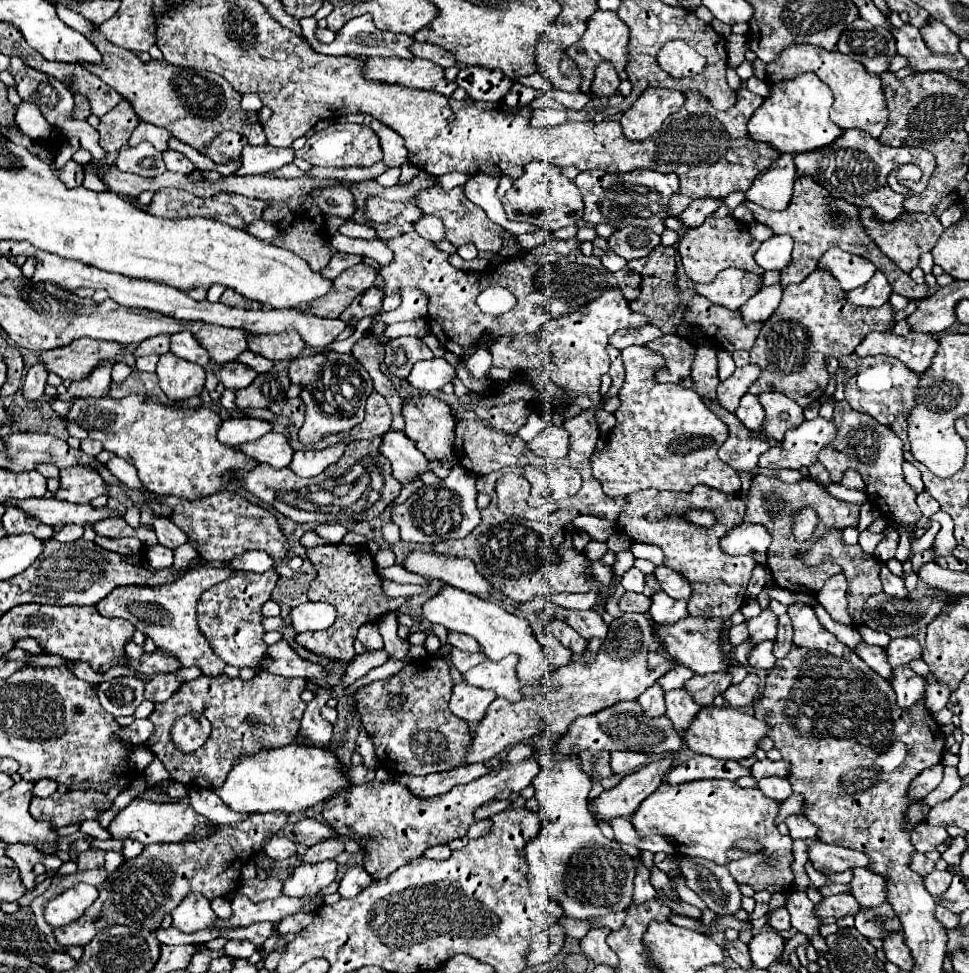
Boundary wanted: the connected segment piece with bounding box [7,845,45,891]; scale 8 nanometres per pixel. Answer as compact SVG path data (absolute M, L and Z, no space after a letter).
M9 845L7 857L11 857L17 863L19 871L21 871L21 881L23 881L25 889L33 891L37 887L37 881L35 881L37 875L33 871L33 867L37 863L43 863L45 855L39 853L39 851L35 851L35 849L31 849L29 845Z

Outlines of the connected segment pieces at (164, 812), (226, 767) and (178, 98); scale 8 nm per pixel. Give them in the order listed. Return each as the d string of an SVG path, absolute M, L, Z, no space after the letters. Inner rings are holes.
M133 799L107 827L113 839L135 839L143 845L149 843L171 843L171 841L183 841L189 837L205 837L215 823L207 821L203 815L195 813L191 805L183 803L149 803L141 799Z
M267 671L257 673L253 681L241 681L239 677L233 679L225 673L219 677L203 675L195 681L183 683L171 699L155 705L155 711L149 715L149 719L155 723L155 733L147 745L163 761L173 781L179 781L187 787L219 789L241 757L251 757L263 749L275 749L293 743L297 735L297 721L301 721L307 707L301 699L305 685L307 681L287 679ZM187 713L199 713L213 725L207 743L193 753L183 753L171 739L173 723Z
M99 33L93 35L93 43L101 51L103 61L99 65L85 67L91 69L125 99L129 99L141 121L169 129L173 137L191 145L193 149L209 147L223 131L243 133L243 137L249 139L249 145L267 143L257 113L247 113L241 109L241 95L221 75L199 69L183 69L167 63L165 59L151 59L149 63L141 63L141 59L133 51L125 51L111 45L103 37L99 37Z

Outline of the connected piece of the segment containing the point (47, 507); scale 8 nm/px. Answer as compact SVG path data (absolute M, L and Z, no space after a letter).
M43 497L43 499L9 499L1 503L5 509L15 507L25 511L27 515L39 519L45 525L67 525L67 523L77 523L77 525L85 525L91 523L95 525L95 521L101 521L103 517L111 517L111 515L119 515L117 511L111 511L107 507L101 509L93 509L91 505L79 505L79 503L67 503L55 497Z

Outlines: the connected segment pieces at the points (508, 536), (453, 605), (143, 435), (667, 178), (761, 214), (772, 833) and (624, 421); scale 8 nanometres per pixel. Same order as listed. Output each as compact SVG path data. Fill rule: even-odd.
M499 471L489 475L477 477L477 491L491 495L491 503L481 509L481 523L463 539L457 541L439 541L433 545L433 551L447 557L471 557L479 573L487 577L497 591L503 595L525 603L541 595L555 595L555 593L587 593L595 591L601 593L603 585L587 573L589 559L573 547L572 536L574 527L561 523L573 523L579 515L575 509L559 509L559 515L551 515L547 521L533 523L529 519L507 517L497 508L497 493L495 486L499 479Z
M443 585L435 597L431 597L429 601L423 603L423 617L429 623L445 625L449 631L471 635L473 639L477 639L481 643L483 655L487 655L489 659L503 659L509 653L517 653L519 655L517 677L523 685L539 685L545 679L549 679L549 675L551 675L551 665L547 663L543 647L537 641L529 623L523 617L517 617L517 615L505 611L497 603L491 603L491 601L479 599L471 593L453 589L451 585Z
M125 397L125 399L85 399L75 401L69 415L65 419L71 419L79 423L83 429L89 431L91 439L97 439L103 443L103 447L117 457L129 461L137 467L139 479L145 489L149 489L155 495L175 495L187 501L197 501L203 497L209 497L217 493L221 487L229 485L233 481L233 471L251 471L257 467L255 459L235 453L235 449L225 447L217 439L217 431L221 427L221 417L213 409L199 407L199 409L185 409L185 407L171 407L157 403L153 399L145 397Z
M637 169L631 173L603 173L581 171L573 183L583 195L585 213L583 219L591 225L607 223L615 229L635 225L651 229L661 235L665 231L665 219L669 217L669 201L679 191L679 177L675 173L659 173L651 169Z
M803 175L795 179L795 191L793 191L793 199L789 203L787 209L783 211L769 211L763 209L759 205L755 205L753 201L745 199L741 205L745 205L755 221L767 225L773 229L775 235L791 235L795 245L793 245L793 255L791 255L791 263L781 271L781 285L791 285L791 283L801 283L815 267L817 261L823 257L825 251L829 251L831 247L841 247L843 251L861 255L869 261L873 261L877 265L879 271L885 273L887 281L893 285L893 291L899 295L905 295L909 299L923 299L927 297L927 285L917 285L905 271L901 271L887 255L881 253L881 249L875 245L875 241L867 235L861 219L859 219L859 207L849 205L843 199L837 199L833 195L829 195L829 191L825 187L821 187L813 177Z
M725 779L691 781L679 787L661 783L661 787L639 805L631 823L641 837L671 835L677 843L677 853L685 857L703 857L717 865L725 865L739 885L749 885L753 891L781 893L795 885L795 873L791 869L793 839L791 835L781 835L775 827L779 809L781 803L765 797L761 789L743 789ZM739 839L757 841L765 845L765 851L743 853L741 859L731 861L727 853L735 851L735 841ZM767 859L775 863L765 863Z
M643 345L625 347L621 351L625 370L625 381L619 389L621 407L615 411L615 427L607 439L605 451L591 455L593 477L601 481L603 491L609 497L631 495L639 489L667 489L667 491L691 491L695 485L707 485L723 493L739 495L741 479L739 473L723 461L719 461L717 451L723 441L729 439L729 427L701 401L695 389L685 389L675 383L659 383L657 373L665 369L663 357Z

